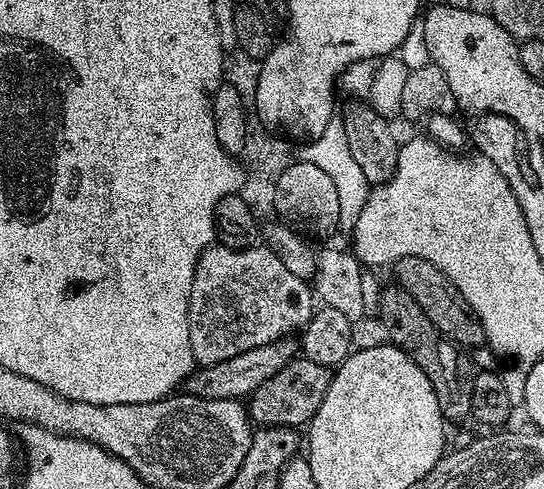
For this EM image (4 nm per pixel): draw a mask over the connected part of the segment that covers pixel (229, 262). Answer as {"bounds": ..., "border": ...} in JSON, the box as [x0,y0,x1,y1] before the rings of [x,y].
{"bounds":[190,244,316,366],"border":[[[211,244],[198,256],[190,292],[194,360],[199,366],[224,363],[224,359],[232,359],[242,351],[280,340],[293,334],[293,329],[305,327],[315,308],[316,297],[311,286],[292,275],[270,249],[234,249],[231,245]]]}

